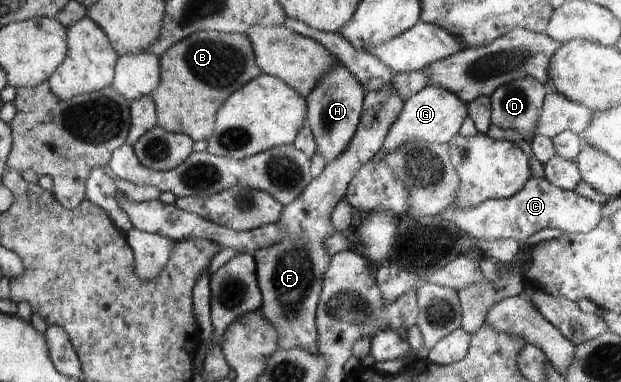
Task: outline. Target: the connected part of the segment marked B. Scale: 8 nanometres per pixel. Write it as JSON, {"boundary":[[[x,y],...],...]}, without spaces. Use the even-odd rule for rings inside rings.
{"boundary":[[[193,33],[178,41],[160,55],[160,85],[150,95],[156,105],[158,125],[173,133],[192,137],[194,142],[208,140],[215,129],[215,115],[225,99],[244,87],[263,72],[256,62],[256,52],[252,42],[245,35],[227,35],[227,33]]]}

